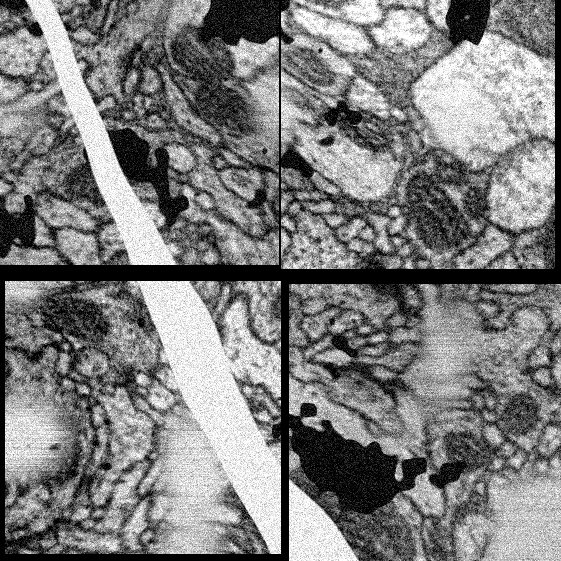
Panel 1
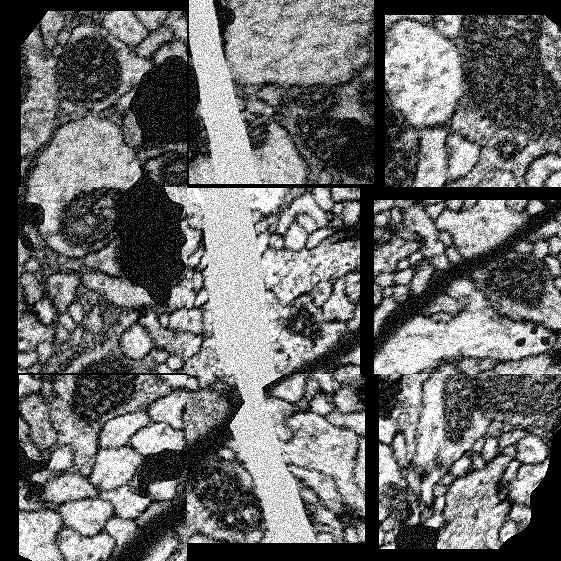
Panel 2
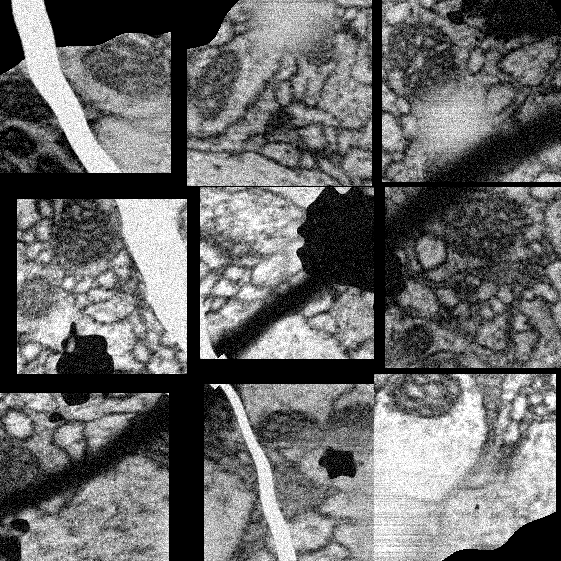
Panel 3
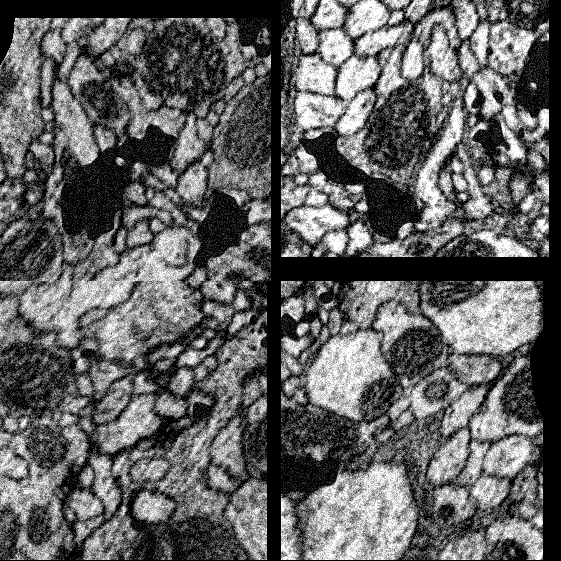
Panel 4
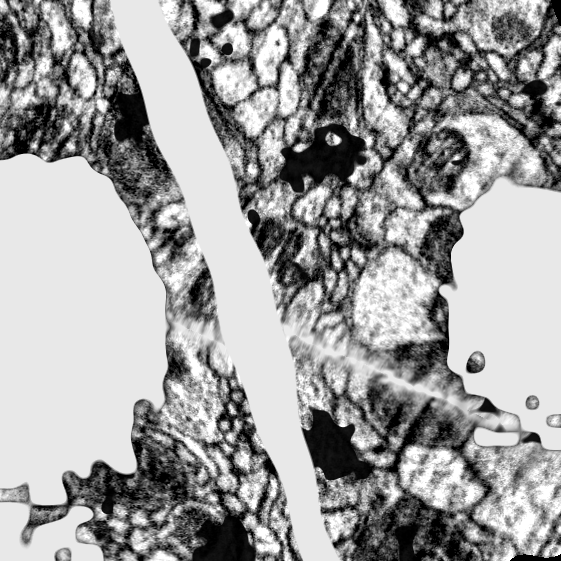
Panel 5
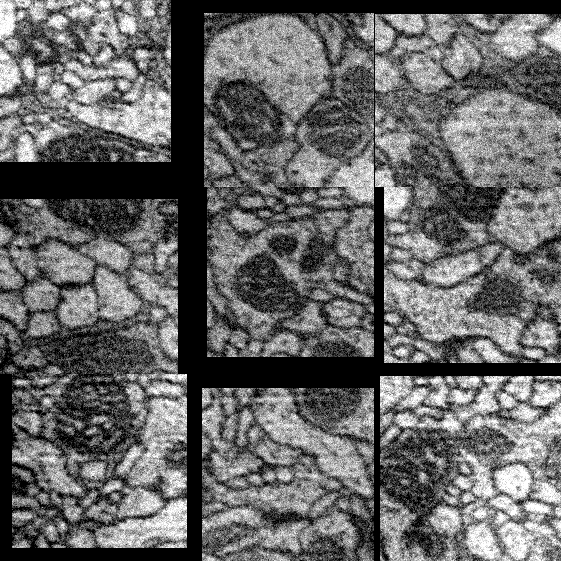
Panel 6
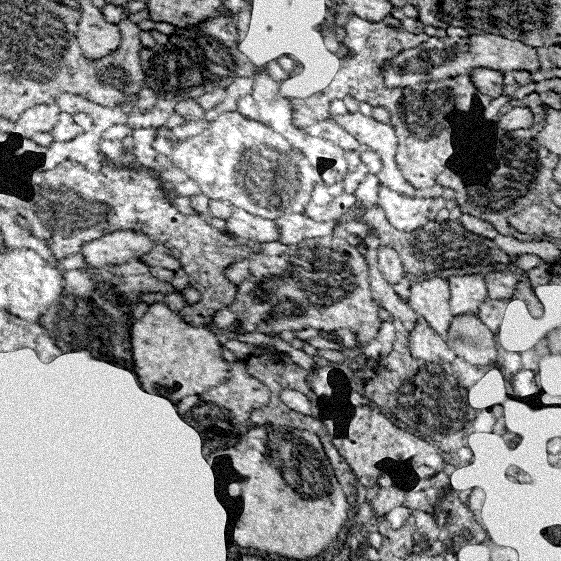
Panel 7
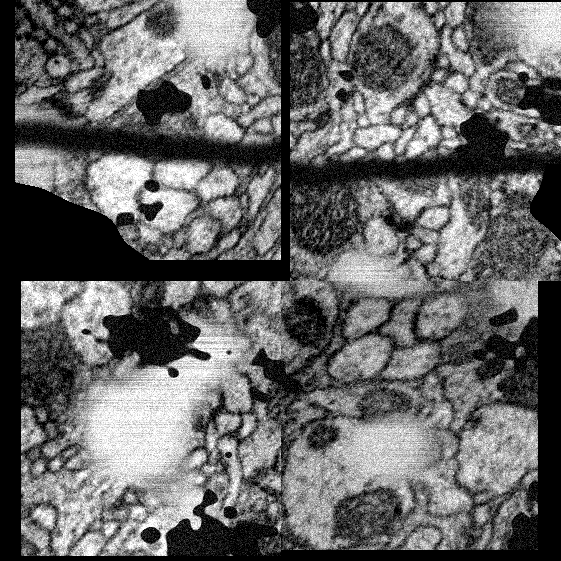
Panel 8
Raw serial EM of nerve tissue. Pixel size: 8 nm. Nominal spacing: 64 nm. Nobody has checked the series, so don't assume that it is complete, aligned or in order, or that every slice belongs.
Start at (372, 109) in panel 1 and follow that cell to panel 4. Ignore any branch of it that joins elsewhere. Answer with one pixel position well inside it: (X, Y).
(429, 397)

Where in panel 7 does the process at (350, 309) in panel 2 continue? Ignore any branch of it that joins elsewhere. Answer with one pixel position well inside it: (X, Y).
(292, 227)

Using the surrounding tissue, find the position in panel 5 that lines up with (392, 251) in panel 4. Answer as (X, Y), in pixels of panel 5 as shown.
(379, 186)

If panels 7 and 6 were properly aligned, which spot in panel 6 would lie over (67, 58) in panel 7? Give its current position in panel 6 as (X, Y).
(537, 456)

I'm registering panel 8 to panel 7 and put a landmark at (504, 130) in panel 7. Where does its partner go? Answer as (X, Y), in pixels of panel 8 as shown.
(367, 223)

